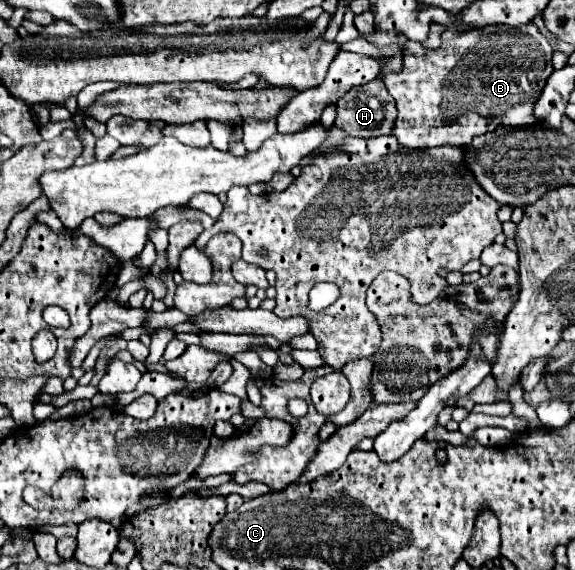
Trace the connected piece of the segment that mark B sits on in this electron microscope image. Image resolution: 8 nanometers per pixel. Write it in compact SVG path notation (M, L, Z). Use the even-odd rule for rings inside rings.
M529 23L523 27L483 27L457 35L455 31L441 33L443 47L425 49L421 43L401 41L407 49L403 55L403 67L397 73L385 75L385 85L389 95L397 103L397 121L393 123L393 137L407 145L407 149L429 149L437 145L469 145L473 137L483 135L495 125L529 125L539 119L533 117L533 105L545 87L545 81L553 73L551 65L551 43L539 33L539 29Z

